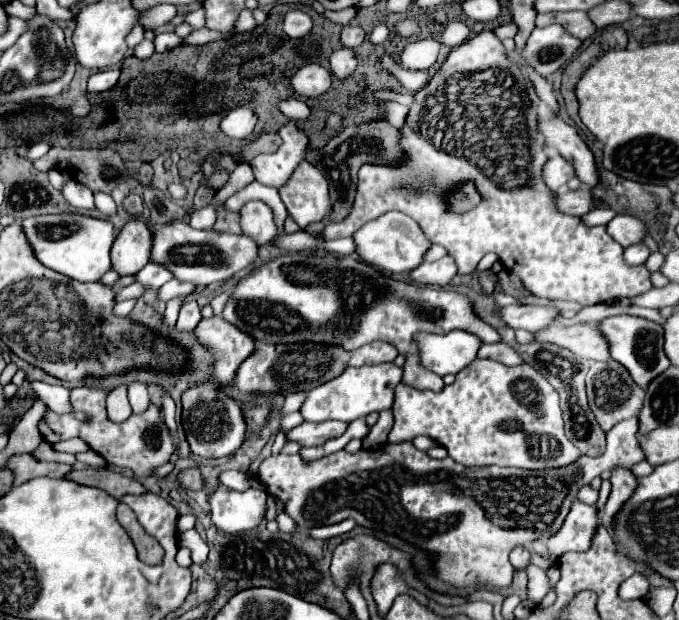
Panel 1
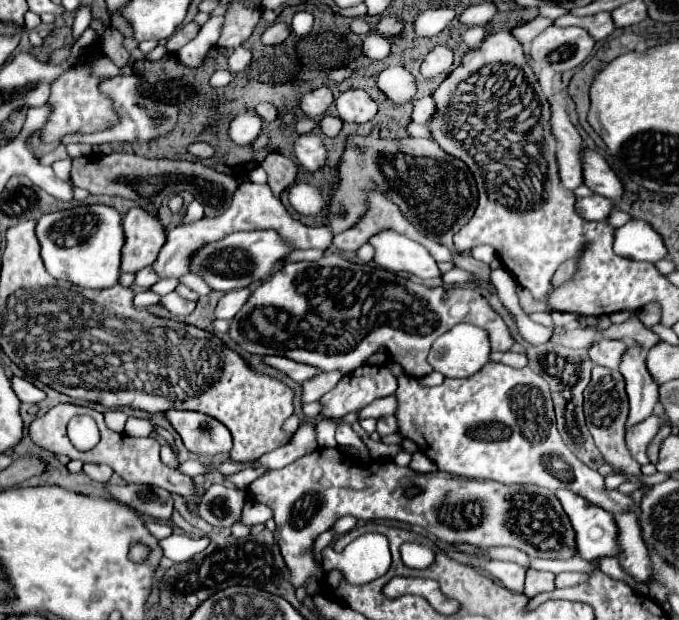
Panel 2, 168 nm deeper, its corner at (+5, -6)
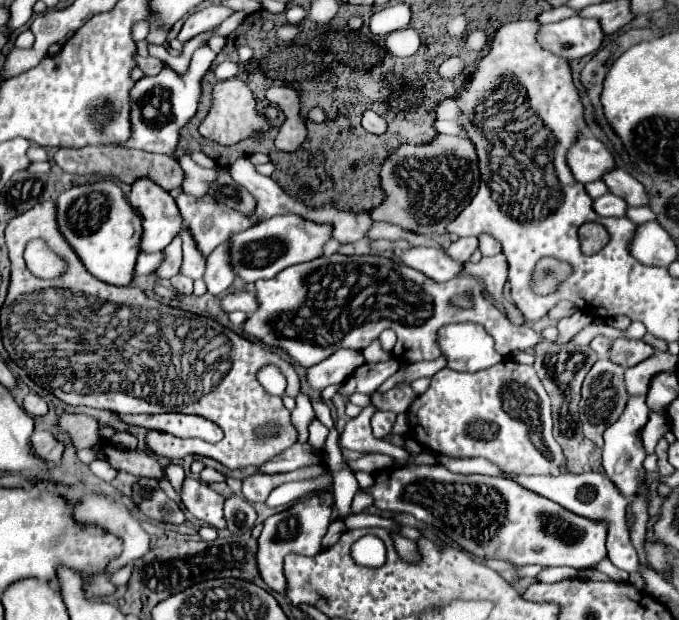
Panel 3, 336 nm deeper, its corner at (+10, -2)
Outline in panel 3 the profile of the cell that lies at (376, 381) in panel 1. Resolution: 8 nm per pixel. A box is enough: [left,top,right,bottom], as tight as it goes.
[340,358,398,398]

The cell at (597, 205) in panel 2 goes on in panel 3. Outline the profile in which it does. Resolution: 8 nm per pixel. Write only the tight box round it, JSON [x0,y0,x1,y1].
[594,194,628,216]

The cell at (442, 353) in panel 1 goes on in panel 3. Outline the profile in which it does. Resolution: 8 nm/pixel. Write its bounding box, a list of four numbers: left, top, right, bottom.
[440,324,502,372]

